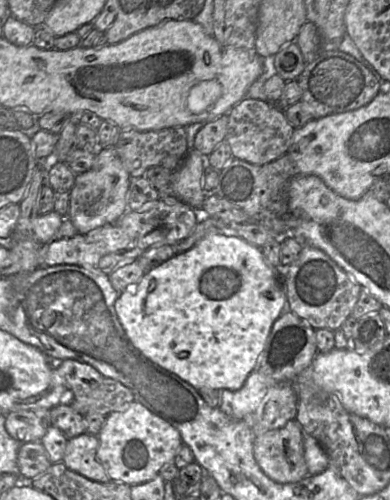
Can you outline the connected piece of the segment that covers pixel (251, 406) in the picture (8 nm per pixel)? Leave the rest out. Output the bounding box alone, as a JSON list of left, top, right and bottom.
[219,370,278,428]

